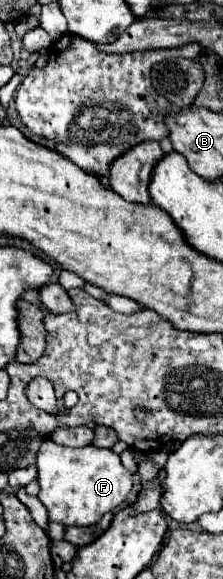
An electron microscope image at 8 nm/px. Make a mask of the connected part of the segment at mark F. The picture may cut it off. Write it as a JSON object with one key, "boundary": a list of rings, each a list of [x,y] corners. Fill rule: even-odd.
{"boundary":[[[45,440],[37,454],[37,482],[41,486],[37,498],[49,512],[49,520],[65,526],[93,526],[105,512],[117,508],[131,492],[131,472],[121,464],[119,454],[113,450],[85,446],[65,448]]]}

